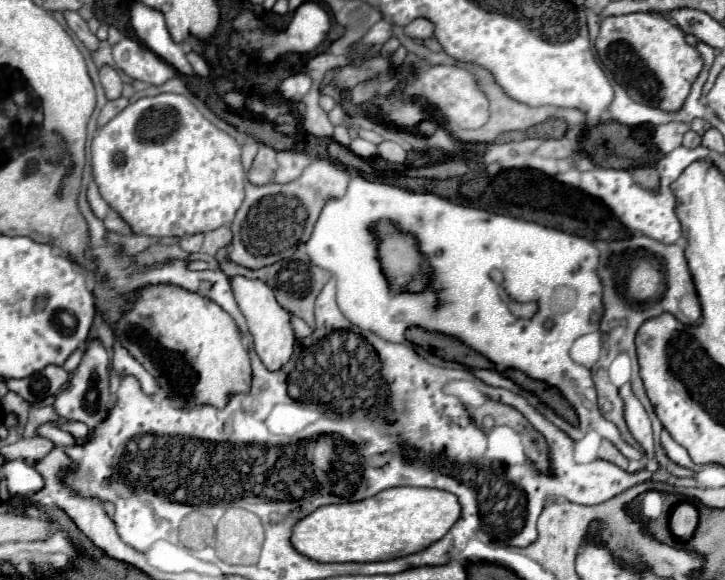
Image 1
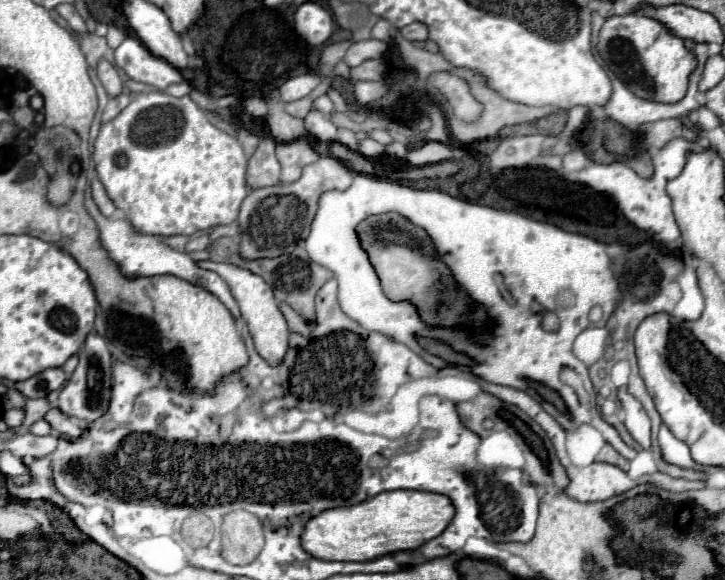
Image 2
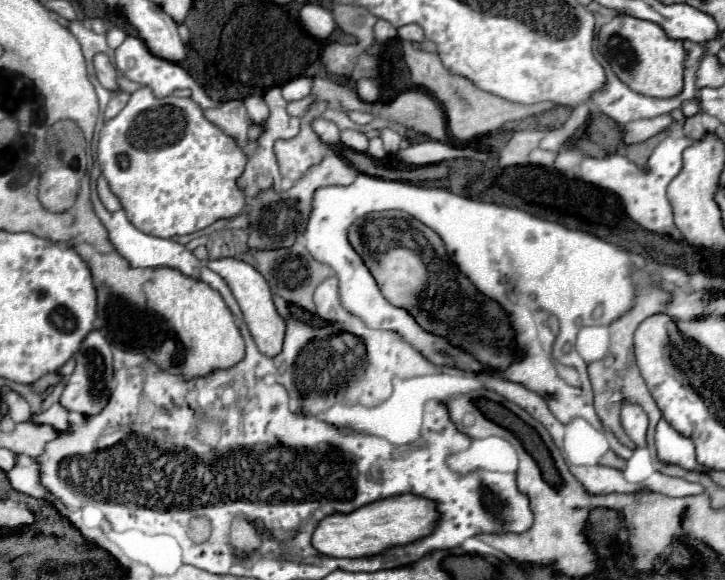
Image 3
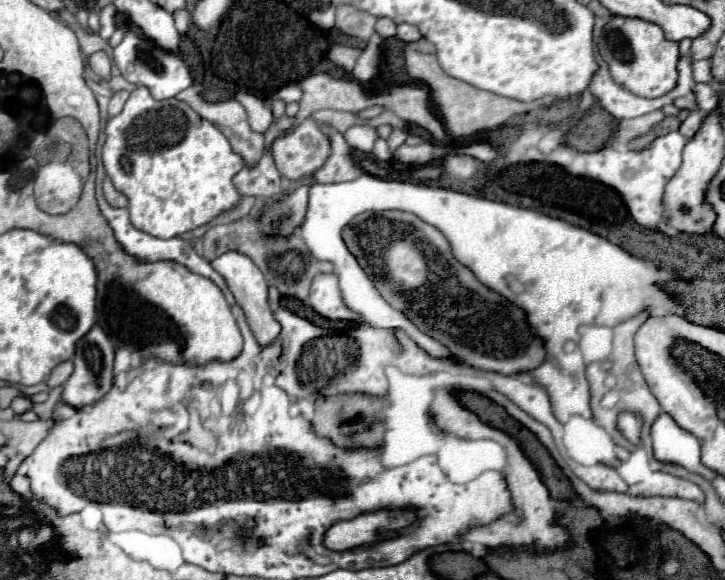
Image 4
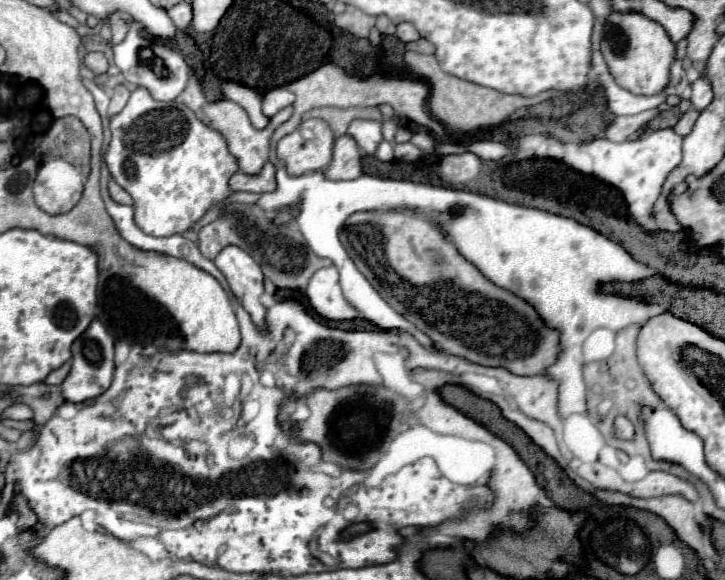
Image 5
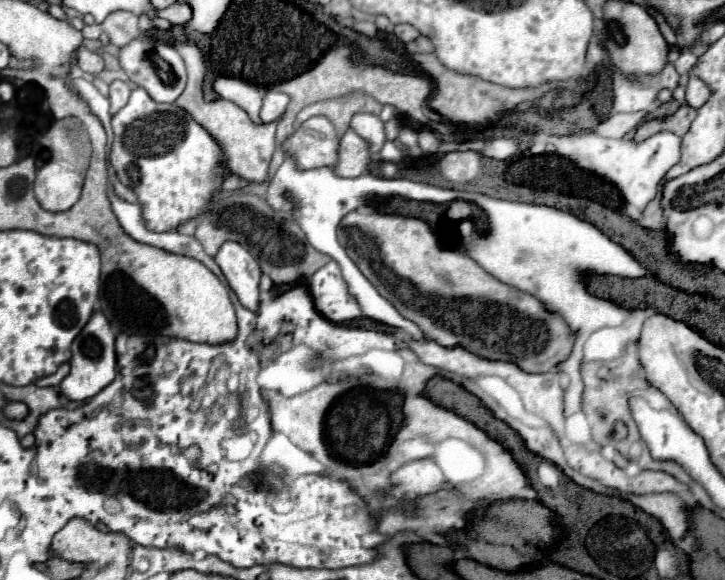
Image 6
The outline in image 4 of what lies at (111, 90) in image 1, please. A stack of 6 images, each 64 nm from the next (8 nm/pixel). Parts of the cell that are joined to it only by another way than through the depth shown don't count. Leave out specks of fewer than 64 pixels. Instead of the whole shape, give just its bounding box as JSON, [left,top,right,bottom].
[88,52,112,82]

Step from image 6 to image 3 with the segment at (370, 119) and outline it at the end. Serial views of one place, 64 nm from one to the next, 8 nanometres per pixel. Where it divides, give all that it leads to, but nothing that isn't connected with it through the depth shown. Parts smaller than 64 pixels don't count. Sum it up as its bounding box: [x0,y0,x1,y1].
[340,130,368,152]

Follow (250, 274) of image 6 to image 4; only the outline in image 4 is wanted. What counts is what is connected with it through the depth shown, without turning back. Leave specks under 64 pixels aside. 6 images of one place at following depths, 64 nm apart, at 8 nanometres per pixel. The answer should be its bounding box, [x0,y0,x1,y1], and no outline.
[210,252,282,348]

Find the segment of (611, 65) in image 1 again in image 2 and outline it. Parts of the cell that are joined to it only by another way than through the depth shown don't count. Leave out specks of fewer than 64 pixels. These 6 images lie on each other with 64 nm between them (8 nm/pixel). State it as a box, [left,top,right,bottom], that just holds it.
[596,12,698,104]

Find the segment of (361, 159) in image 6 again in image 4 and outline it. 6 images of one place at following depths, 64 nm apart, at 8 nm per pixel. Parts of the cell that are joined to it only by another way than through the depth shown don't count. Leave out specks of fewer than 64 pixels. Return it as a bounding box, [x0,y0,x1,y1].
[312,124,362,184]

